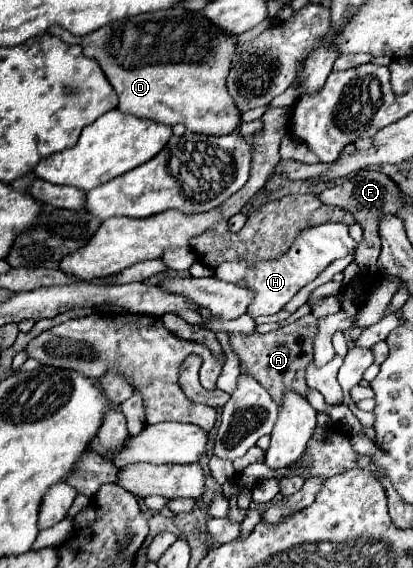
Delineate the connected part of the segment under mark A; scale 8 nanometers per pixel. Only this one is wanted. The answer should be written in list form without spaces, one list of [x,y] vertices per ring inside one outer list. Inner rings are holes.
[[[313,313],[303,315],[301,319],[287,323],[271,333],[229,333],[229,345],[233,353],[239,357],[243,373],[249,373],[259,381],[261,387],[267,389],[271,399],[281,405],[287,391],[295,391],[301,397],[307,397],[305,373],[309,363],[313,361],[313,341],[317,337],[317,317]]]

